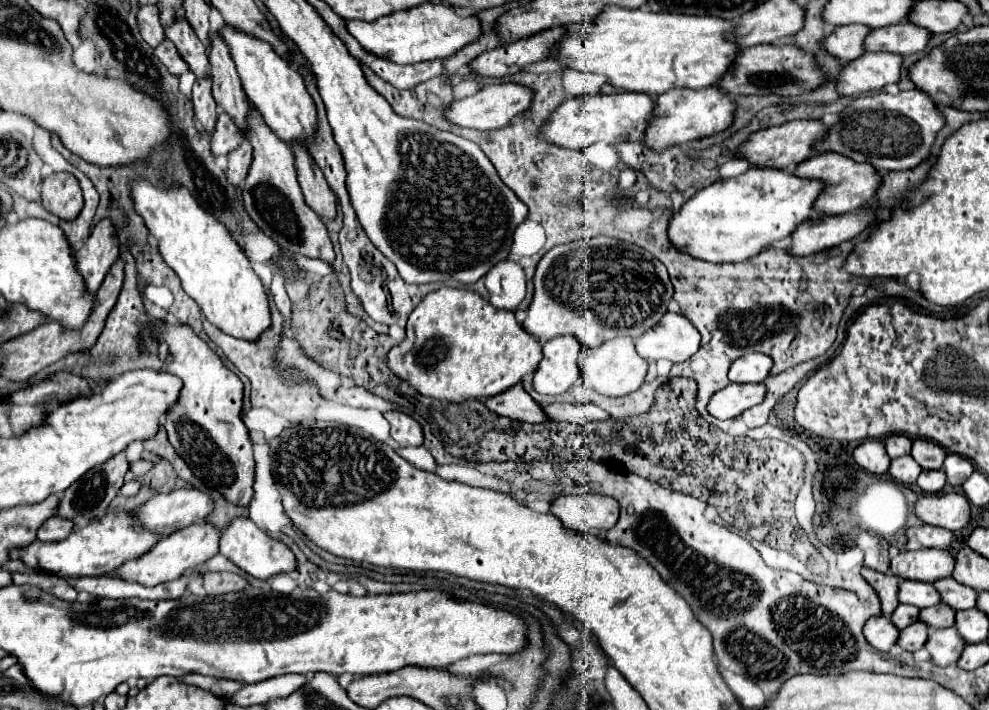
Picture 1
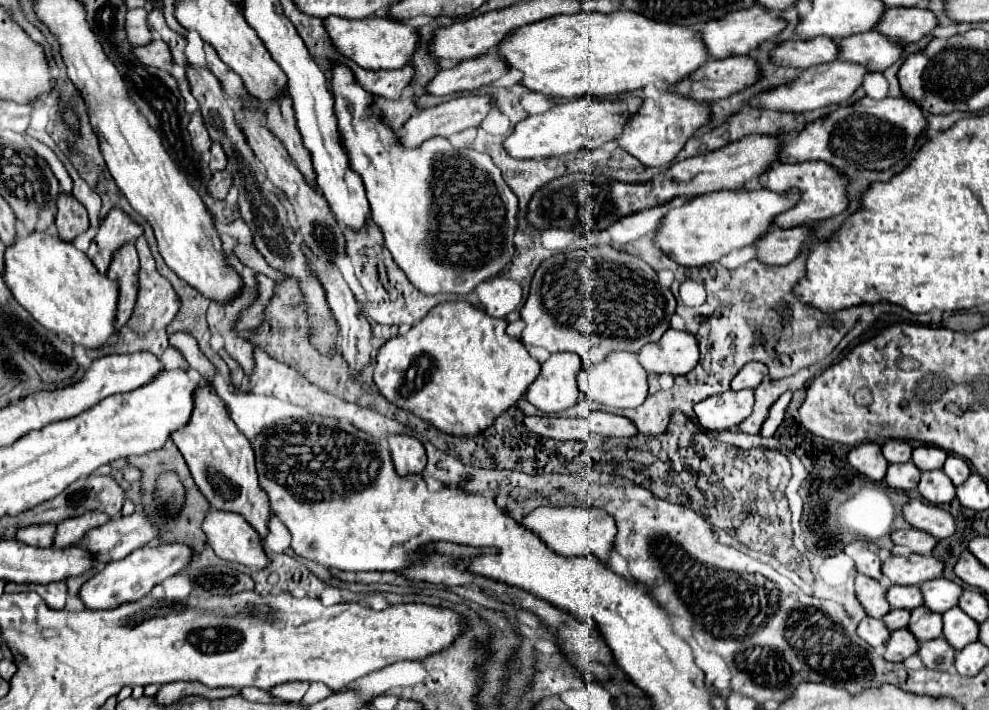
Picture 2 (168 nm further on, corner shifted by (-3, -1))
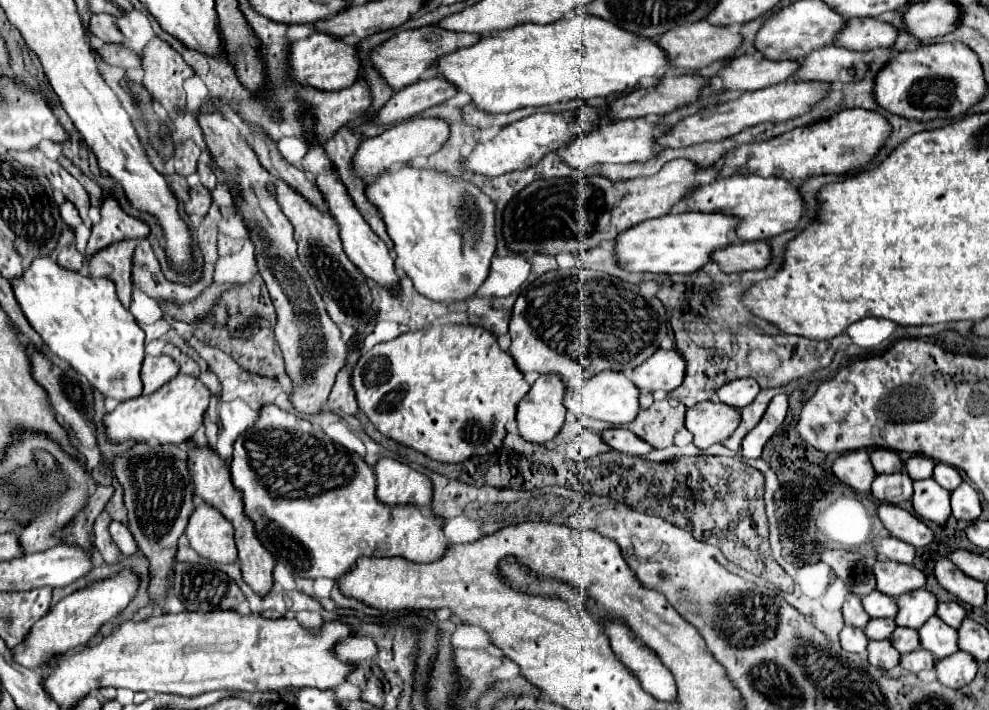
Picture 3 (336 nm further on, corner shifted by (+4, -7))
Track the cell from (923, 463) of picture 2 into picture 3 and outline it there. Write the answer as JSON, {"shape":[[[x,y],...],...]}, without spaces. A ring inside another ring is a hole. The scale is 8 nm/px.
{"shape":[[[912,454],[908,460],[906,460],[906,472],[912,480],[924,480],[924,478],[930,478],[932,476],[932,470],[934,470],[934,460],[922,456],[922,454]]]}

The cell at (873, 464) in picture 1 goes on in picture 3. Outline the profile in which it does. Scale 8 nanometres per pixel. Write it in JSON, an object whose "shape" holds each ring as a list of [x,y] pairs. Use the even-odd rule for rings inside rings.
{"shape":[[[856,450],[856,452],[846,452],[840,454],[834,464],[832,464],[834,474],[838,476],[840,482],[848,484],[856,492],[870,492],[870,486],[876,478],[876,472],[868,460],[866,450]]]}

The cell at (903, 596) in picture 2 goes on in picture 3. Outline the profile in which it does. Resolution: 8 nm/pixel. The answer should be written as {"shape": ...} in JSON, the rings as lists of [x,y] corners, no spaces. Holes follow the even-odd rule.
{"shape":[[[876,590],[862,598],[862,606],[872,618],[896,618],[896,614],[898,614],[896,598],[876,592]]]}

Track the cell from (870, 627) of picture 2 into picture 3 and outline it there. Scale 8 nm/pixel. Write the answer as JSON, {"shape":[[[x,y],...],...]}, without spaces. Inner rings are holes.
{"shape":[[[844,626],[844,630],[840,632],[840,642],[846,652],[860,654],[868,648],[868,636],[860,628],[852,628],[852,626]]]}

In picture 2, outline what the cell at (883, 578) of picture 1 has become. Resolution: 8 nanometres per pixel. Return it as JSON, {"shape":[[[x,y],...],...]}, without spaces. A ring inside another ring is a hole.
{"shape":[[[863,574],[855,578],[855,598],[859,598],[865,614],[871,618],[883,618],[891,610],[885,600],[885,592],[887,590],[873,578],[867,578]]]}

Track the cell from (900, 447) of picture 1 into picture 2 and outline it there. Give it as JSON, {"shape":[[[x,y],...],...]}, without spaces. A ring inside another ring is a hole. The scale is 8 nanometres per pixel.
{"shape":[[[887,440],[883,444],[883,456],[889,464],[901,464],[901,462],[907,462],[911,460],[911,446],[907,442],[899,442],[899,440]]]}

